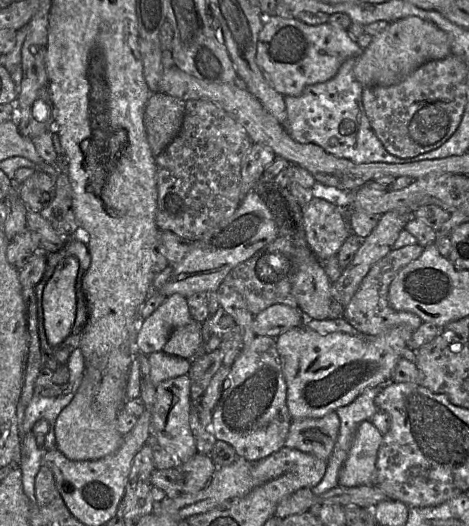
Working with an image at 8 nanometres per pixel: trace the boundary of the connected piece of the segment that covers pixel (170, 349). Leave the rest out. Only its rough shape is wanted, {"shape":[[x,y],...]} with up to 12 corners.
{"shape":[[202,322],[171,332],[162,352],[191,359],[204,346]]}

